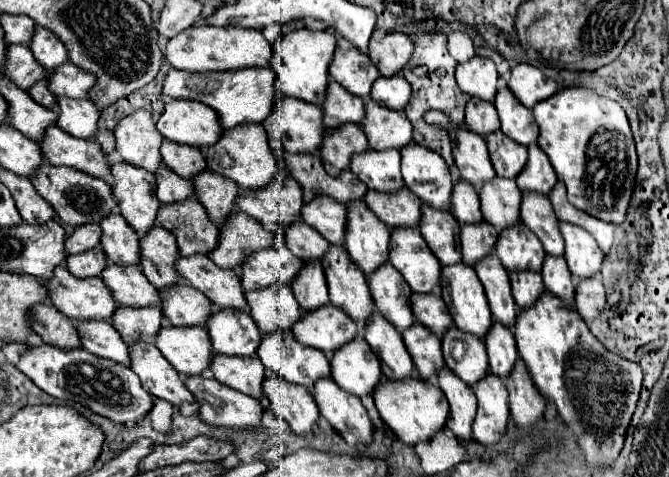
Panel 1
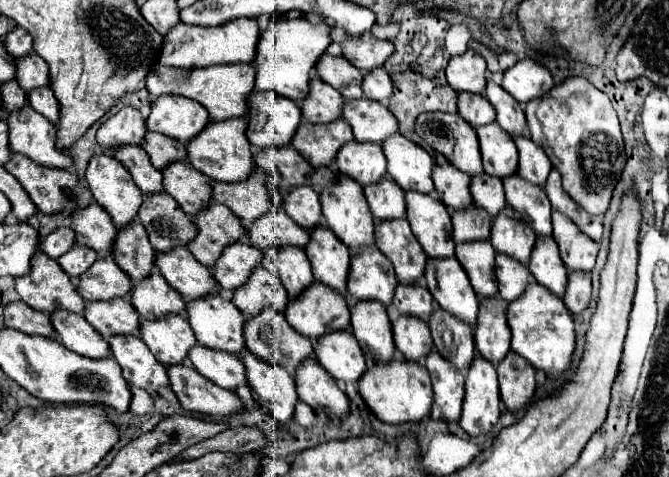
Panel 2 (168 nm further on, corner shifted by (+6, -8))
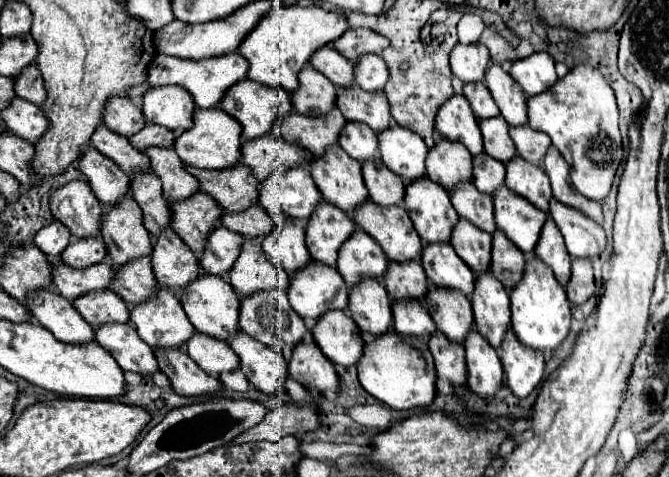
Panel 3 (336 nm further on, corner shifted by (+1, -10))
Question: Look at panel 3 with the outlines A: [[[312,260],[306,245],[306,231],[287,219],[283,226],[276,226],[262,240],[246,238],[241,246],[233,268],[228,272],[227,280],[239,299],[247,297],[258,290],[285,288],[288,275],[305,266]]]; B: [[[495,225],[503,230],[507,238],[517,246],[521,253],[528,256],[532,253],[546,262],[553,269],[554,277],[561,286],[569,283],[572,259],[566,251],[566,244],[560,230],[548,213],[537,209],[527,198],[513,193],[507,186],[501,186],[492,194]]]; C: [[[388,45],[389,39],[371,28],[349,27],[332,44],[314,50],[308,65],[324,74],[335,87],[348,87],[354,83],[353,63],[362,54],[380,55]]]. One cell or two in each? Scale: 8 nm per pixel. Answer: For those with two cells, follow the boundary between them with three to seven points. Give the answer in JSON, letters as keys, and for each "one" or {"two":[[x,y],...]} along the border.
{"A":{"two":[[261,240],[260,246],[268,259],[287,275]]},"B":{"two":[[548,215],[534,245],[534,252]]},"C":{"two":[[330,44],[341,54],[352,63]]}}

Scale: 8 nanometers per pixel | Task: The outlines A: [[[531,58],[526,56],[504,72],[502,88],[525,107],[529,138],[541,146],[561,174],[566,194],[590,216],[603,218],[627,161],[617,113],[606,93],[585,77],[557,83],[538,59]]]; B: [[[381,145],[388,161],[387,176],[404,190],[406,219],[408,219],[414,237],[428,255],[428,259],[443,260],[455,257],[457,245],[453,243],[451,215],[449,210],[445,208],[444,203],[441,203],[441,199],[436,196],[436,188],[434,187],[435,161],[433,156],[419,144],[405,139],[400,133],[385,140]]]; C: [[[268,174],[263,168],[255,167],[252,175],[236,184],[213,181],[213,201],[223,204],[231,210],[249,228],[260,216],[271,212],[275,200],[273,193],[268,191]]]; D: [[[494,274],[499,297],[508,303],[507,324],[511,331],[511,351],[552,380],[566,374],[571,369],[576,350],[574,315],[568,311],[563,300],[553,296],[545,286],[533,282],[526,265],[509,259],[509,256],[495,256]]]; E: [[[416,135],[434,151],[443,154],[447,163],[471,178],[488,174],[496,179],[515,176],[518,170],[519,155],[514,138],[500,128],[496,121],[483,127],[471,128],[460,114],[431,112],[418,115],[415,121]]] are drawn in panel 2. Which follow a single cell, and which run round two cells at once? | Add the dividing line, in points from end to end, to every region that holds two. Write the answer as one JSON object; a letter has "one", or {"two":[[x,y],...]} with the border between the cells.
{"A":{"two":[[556,82],[550,91],[539,98],[531,99],[524,106]]},"B":{"two":[[405,193],[407,191],[418,191],[421,194],[435,195]]},"C":"one","D":{"two":[[532,280],[527,285],[523,294],[508,304]]},"E":{"two":[[475,129],[479,151],[484,172]]}}

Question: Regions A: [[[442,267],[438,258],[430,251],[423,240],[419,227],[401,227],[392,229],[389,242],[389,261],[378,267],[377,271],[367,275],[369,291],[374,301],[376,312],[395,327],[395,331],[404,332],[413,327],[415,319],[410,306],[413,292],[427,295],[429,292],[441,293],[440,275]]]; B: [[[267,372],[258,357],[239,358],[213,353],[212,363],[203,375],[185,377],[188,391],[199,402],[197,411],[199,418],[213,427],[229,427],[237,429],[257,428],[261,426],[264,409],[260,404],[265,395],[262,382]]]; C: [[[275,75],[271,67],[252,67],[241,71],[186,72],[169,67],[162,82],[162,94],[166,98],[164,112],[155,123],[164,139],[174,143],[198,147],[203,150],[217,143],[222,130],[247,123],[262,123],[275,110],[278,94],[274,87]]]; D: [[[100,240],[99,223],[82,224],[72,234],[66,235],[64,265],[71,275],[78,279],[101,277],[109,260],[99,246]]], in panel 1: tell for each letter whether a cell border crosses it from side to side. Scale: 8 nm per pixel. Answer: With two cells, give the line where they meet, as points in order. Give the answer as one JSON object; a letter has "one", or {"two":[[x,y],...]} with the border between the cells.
{"A":{"two":[[389,260],[401,273],[402,278],[412,292]]},"B":{"two":[[207,370],[218,382],[244,394],[251,395],[259,401]]},"C":{"two":[[166,98],[184,98],[201,101],[217,114],[219,124],[223,128]]},"D":{"two":[[98,245],[79,253],[69,253],[66,256]]}}

